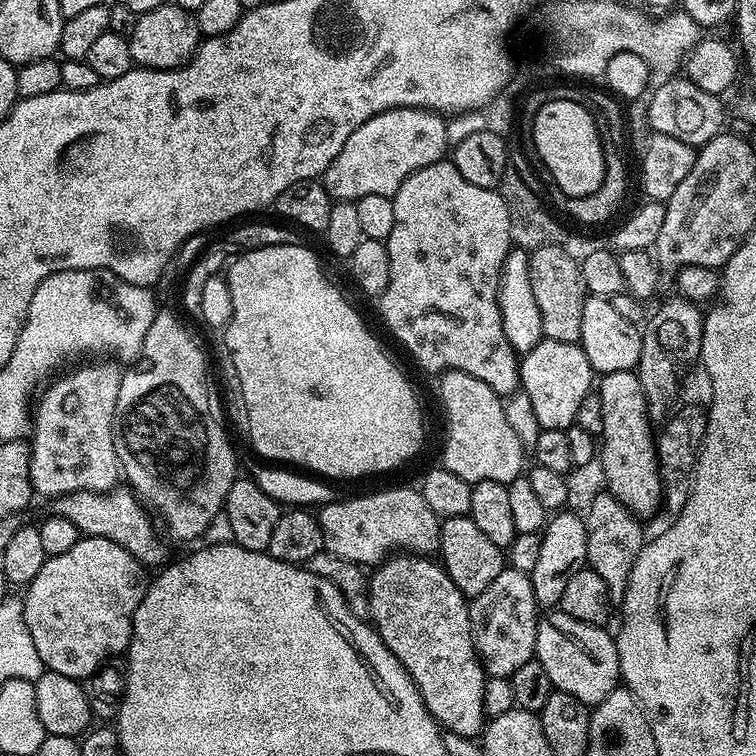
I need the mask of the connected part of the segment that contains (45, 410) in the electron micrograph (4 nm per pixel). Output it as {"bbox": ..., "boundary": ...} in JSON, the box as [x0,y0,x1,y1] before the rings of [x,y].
{"bbox":[30,359,122,497],"boundary":[[[111,359],[101,360],[101,364],[84,364],[65,376],[57,375],[35,401],[30,429],[30,482],[37,497],[109,492],[121,483],[112,427],[122,368],[119,363],[111,364]]]}

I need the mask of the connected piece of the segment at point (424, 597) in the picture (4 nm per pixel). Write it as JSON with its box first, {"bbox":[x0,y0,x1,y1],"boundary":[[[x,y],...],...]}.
{"bbox":[368,554,486,738],"boundary":[[[392,554],[383,562],[375,565],[373,572],[376,573],[371,573],[368,582],[370,620],[376,629],[376,633],[382,638],[382,642],[394,654],[394,658],[398,658],[398,662],[402,662],[402,666],[408,671],[412,681],[416,683],[416,689],[422,694],[422,702],[426,706],[426,710],[430,710],[430,714],[436,719],[441,729],[444,732],[453,732],[454,734],[476,738],[483,733],[486,727],[486,717],[484,715],[484,682],[486,673],[483,664],[480,663],[480,656],[476,653],[476,641],[472,634],[470,604],[465,596],[460,593],[458,586],[454,586],[454,582],[450,582],[443,563],[433,560],[424,554]]]}

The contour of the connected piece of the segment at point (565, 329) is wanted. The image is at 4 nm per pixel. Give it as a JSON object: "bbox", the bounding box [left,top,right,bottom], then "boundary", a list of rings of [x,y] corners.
{"bbox":[528,245,589,343],"boundary":[[[565,245],[542,246],[528,257],[530,262],[530,290],[538,302],[538,314],[542,314],[542,330],[545,340],[580,343],[582,334],[582,306],[589,295],[586,282],[582,282],[580,260],[567,252]]]}

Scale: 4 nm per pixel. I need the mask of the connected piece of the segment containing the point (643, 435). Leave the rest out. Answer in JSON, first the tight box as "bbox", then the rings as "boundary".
{"bbox":[598,371,662,518],"boundary":[[[635,371],[605,372],[599,377],[598,391],[602,402],[602,430],[598,437],[598,465],[604,471],[607,491],[612,493],[622,506],[626,506],[637,518],[645,518],[662,504],[662,485],[660,483],[660,458],[656,455],[654,424],[648,418],[646,398],[642,394],[642,382]]]}

